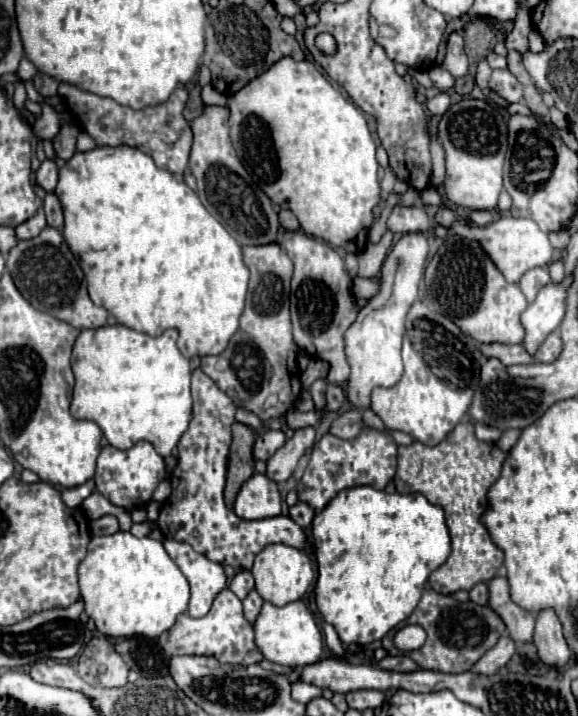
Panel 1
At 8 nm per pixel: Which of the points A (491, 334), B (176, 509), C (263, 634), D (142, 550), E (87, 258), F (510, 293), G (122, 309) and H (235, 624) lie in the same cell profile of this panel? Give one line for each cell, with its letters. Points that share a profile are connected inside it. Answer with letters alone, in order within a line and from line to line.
A F
B
C
D
E G
H

